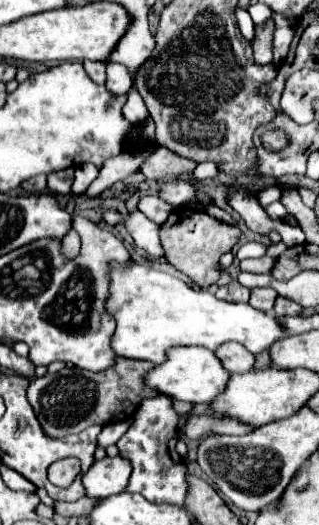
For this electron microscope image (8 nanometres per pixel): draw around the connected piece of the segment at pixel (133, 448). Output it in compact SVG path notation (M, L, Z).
M160 393L152 399L144 399L132 427L128 429L124 439L116 443L120 449L120 455L130 459L134 467L126 491L140 493L152 503L172 503L172 505L184 507L184 495L186 495L188 483L186 483L186 465L182 457L176 453L178 421L180 421L180 415L172 409L170 397Z

